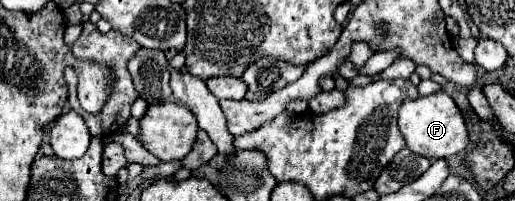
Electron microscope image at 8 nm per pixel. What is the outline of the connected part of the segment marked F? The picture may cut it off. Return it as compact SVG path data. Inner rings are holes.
M444 91L418 99L404 99L398 115L398 127L406 141L406 147L416 151L416 155L424 155L428 159L446 159L468 147L464 117L452 97L448 97Z

